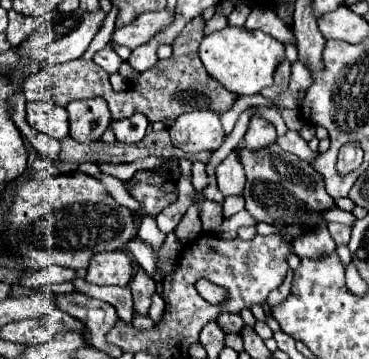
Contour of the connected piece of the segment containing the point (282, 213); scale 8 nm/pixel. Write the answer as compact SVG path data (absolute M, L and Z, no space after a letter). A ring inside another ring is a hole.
M271 144L259 150L235 148L239 162L245 168L245 210L257 218L257 222L267 222L291 238L297 238L301 230L309 230L313 222L323 222L321 212L335 208L333 198L325 194L325 184L321 174L301 158L293 158L293 154L279 148L279 144Z

